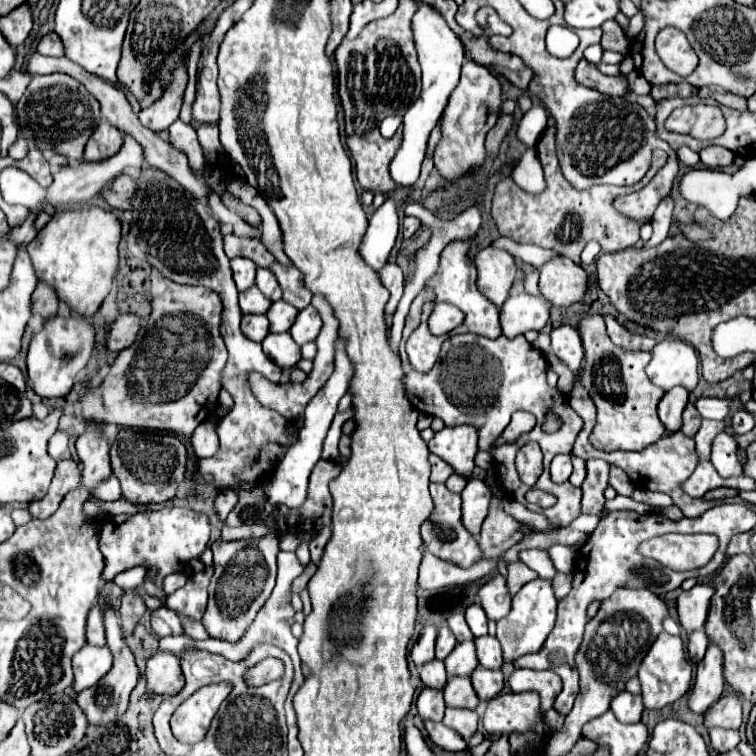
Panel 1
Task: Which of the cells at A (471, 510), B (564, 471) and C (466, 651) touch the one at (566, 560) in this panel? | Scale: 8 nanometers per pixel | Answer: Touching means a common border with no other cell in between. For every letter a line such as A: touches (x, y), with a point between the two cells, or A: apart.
A: apart
B: apart
C: apart

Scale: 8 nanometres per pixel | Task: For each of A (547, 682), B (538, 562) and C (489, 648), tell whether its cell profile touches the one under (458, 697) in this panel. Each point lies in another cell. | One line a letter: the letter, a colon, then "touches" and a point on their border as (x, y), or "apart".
A: apart
B: apart
C: apart

